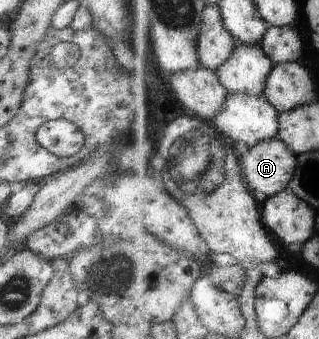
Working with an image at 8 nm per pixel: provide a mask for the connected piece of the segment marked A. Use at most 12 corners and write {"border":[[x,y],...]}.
{"border":[[265,139],[242,158],[248,185],[273,197],[292,185],[298,155]]}

